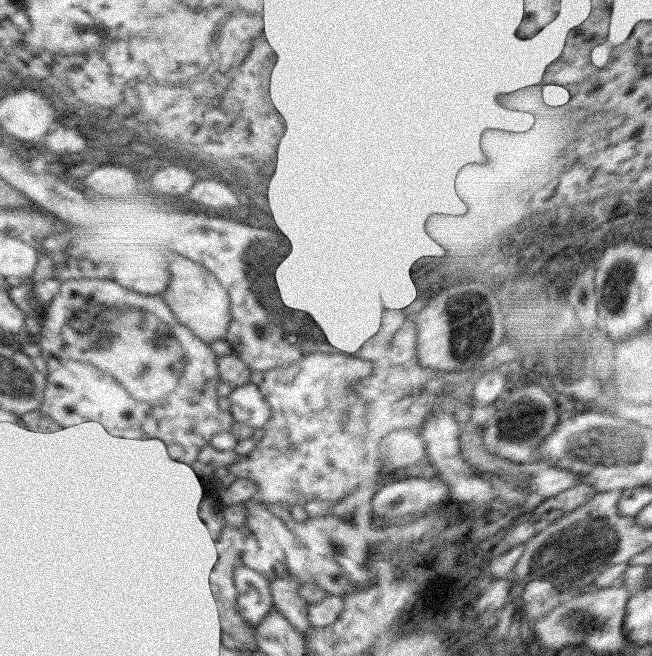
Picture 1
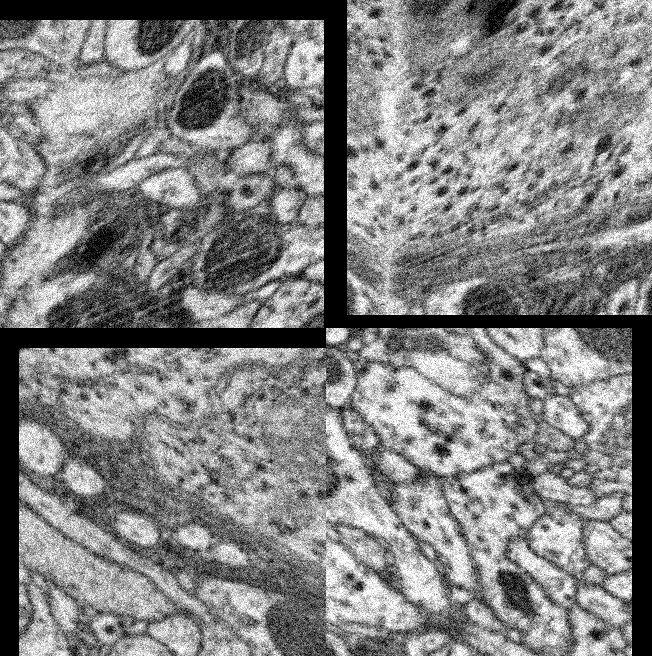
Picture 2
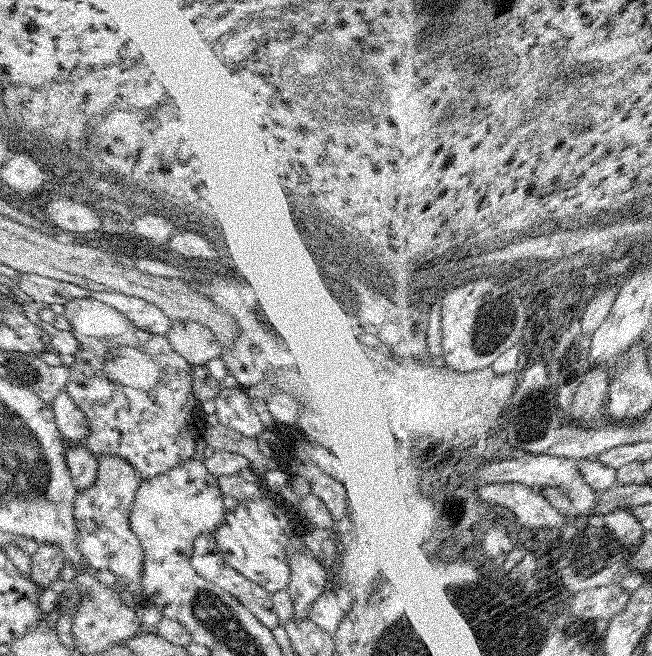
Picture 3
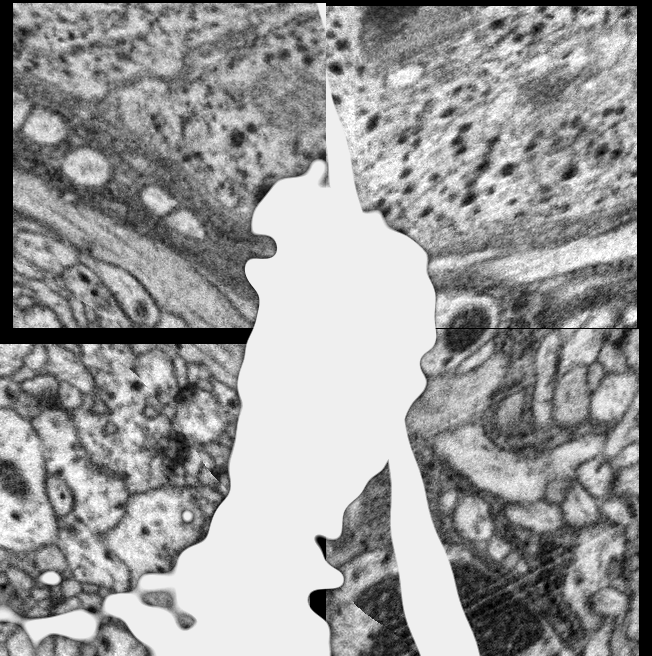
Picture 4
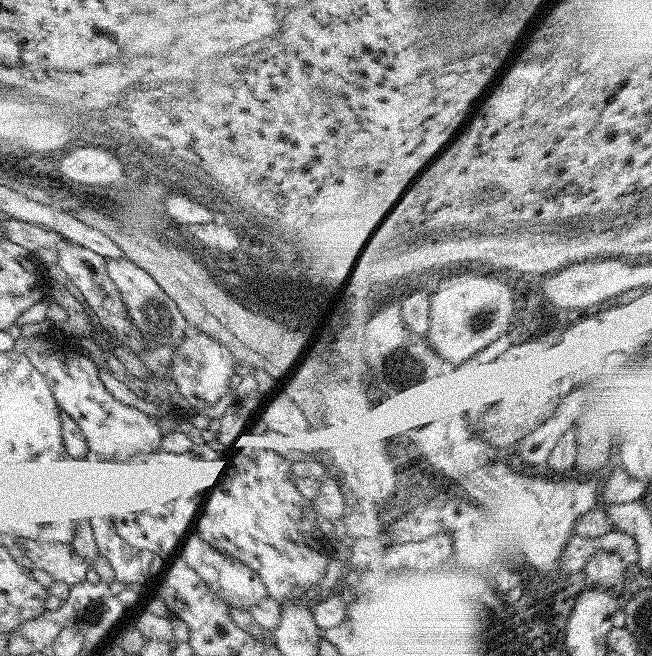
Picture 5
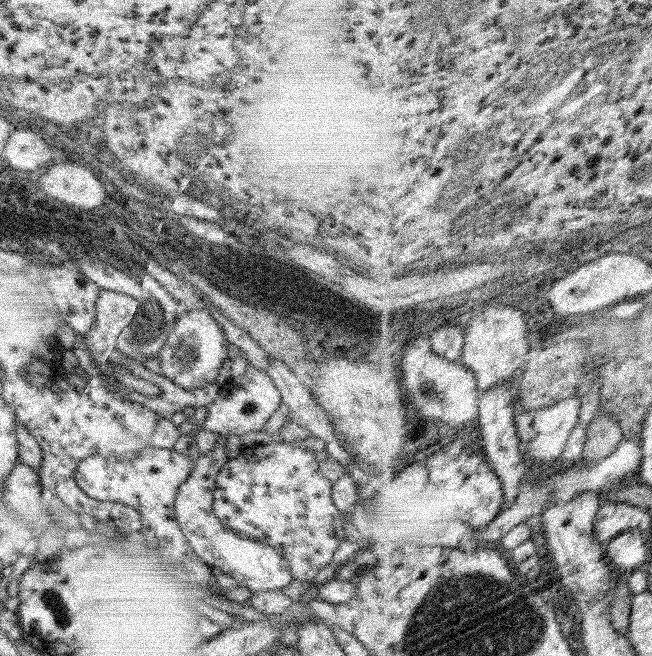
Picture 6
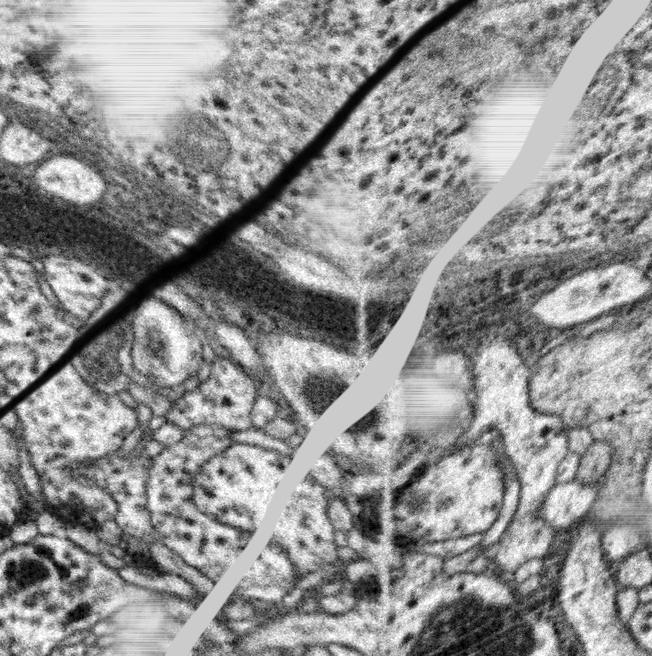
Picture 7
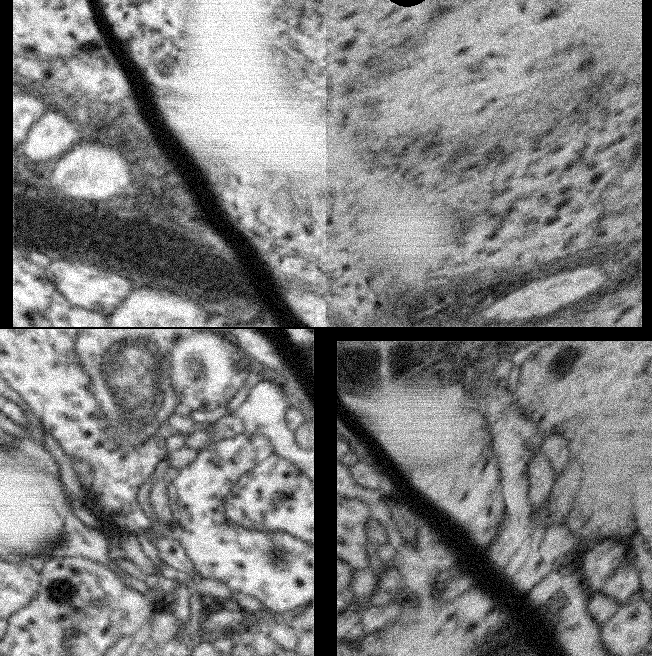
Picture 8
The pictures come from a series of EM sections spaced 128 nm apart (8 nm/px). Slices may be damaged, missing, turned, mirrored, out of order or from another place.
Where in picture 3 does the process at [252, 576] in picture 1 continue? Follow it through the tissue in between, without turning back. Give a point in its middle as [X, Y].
[208, 560]

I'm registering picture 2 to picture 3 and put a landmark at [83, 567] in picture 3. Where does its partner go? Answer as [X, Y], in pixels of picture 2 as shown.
[404, 547]

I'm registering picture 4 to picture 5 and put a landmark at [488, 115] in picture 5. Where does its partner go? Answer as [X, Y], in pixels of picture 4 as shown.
[478, 133]

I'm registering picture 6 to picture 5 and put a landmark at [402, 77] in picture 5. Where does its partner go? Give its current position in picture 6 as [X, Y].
[386, 71]

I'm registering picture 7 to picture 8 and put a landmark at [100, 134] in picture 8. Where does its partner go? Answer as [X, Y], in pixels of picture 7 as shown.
[60, 146]

